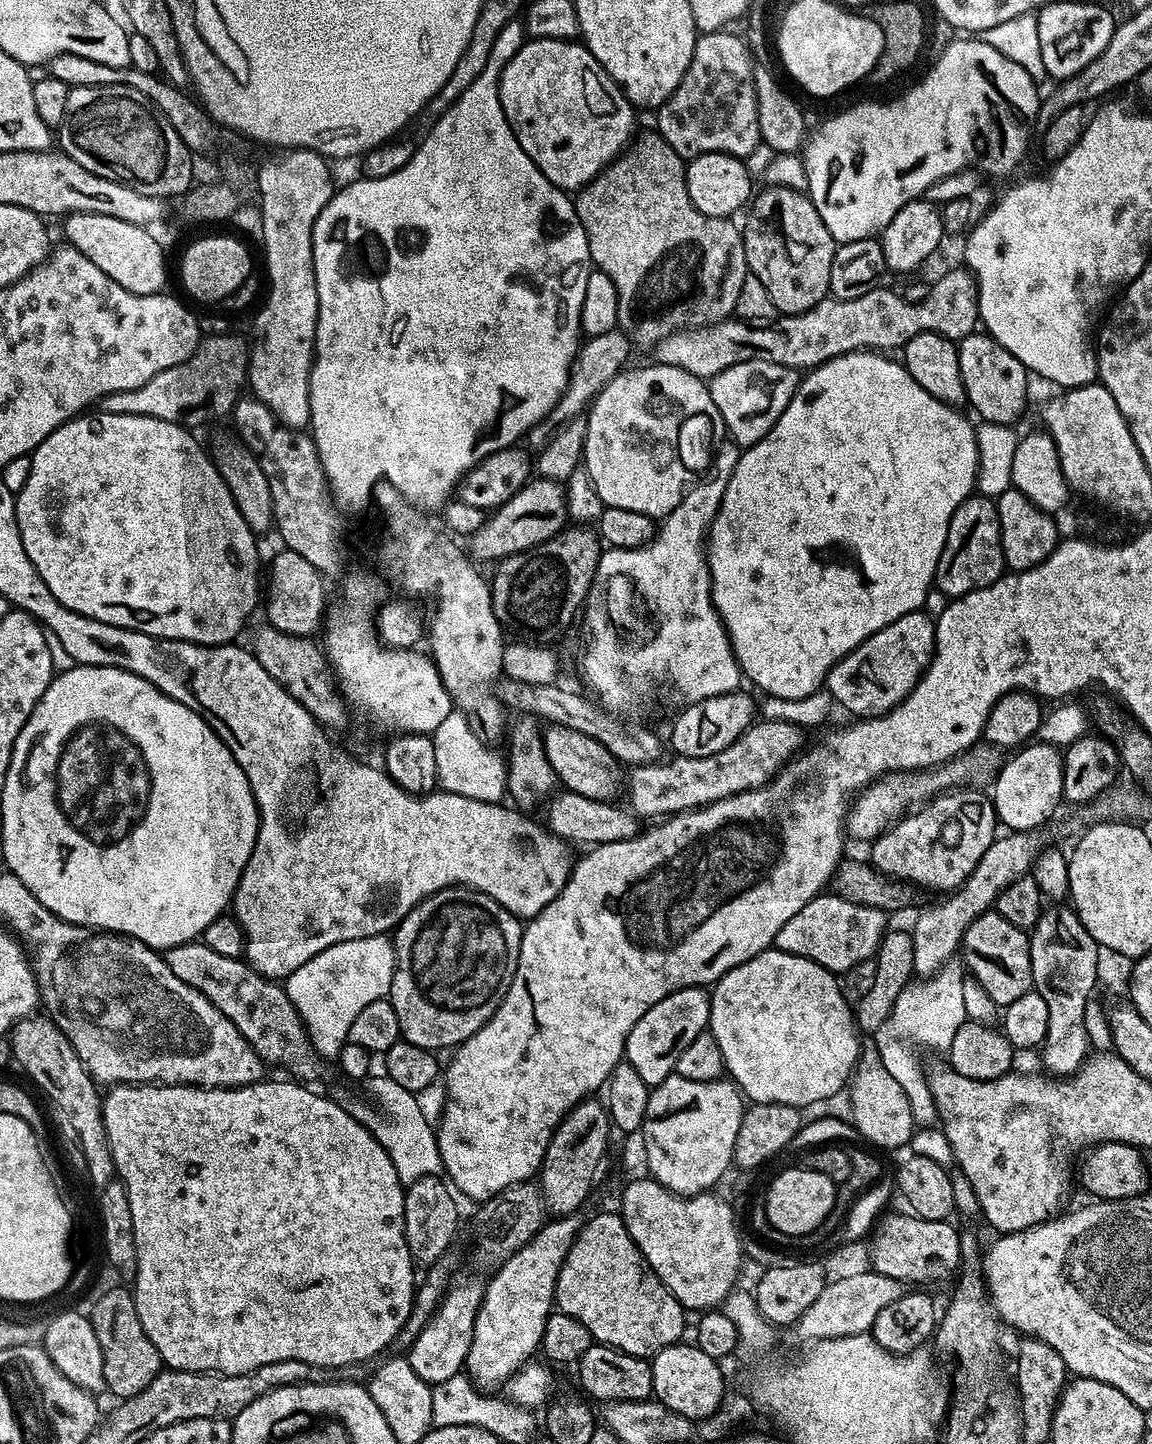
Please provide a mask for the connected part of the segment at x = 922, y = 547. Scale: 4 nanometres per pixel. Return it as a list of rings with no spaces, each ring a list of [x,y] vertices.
[[[876,350],[847,352],[811,369],[801,379],[800,385],[796,388],[794,398],[790,398],[790,402],[786,406],[786,410],[782,410],[778,422],[759,442],[751,444],[750,447],[741,451],[738,466],[734,466],[734,474],[730,474],[730,486],[726,486],[726,494],[722,494],[718,514],[708,528],[706,555],[708,569],[712,575],[712,601],[722,618],[724,629],[728,631],[728,637],[734,650],[734,658],[738,662],[743,679],[747,683],[749,680],[754,687],[761,688],[765,697],[773,696],[779,700],[793,700],[794,698],[806,698],[806,694],[821,691],[825,687],[828,672],[839,660],[846,658],[846,654],[850,654],[859,644],[866,642],[866,638],[878,634],[878,630],[890,626],[890,622],[898,622],[898,618],[902,618],[906,614],[921,611],[926,602],[926,594],[934,587],[938,558],[942,558],[942,550],[946,546],[946,534],[950,526],[950,518],[954,518],[954,510],[958,510],[958,506],[962,506],[962,502],[966,497],[973,495],[976,487],[976,475],[980,469],[980,459],[978,458],[978,442],[976,441],[976,430],[973,421],[968,421],[960,413],[960,410],[957,410],[953,405],[934,398],[934,394],[929,394],[927,390],[922,390],[922,386],[918,386],[918,382],[914,382],[914,378],[910,378],[910,374],[904,369],[903,363],[899,359],[891,360],[888,356],[891,355],[881,354]]]

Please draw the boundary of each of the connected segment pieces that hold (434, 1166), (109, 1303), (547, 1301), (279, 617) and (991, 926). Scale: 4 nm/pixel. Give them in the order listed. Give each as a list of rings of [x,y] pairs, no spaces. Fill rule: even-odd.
[[[386,1074],[372,1084],[372,1096],[380,1103],[380,1112],[375,1112],[368,1104],[356,1100],[350,1104],[350,1111],[359,1124],[365,1124],[378,1138],[382,1150],[390,1154],[390,1162],[394,1162],[394,1170],[398,1170],[398,1178],[401,1184],[407,1186],[418,1182],[418,1178],[427,1176],[440,1176],[444,1163],[442,1154],[438,1150],[436,1141],[436,1128],[428,1121],[424,1108],[419,1104],[417,1093],[410,1090],[402,1090],[398,1082],[394,1082]]]
[[[121,1286],[103,1294],[91,1305],[90,1319],[94,1334],[98,1334],[98,1346],[102,1346],[102,1370],[104,1386],[120,1400],[136,1396],[162,1371],[162,1361],[154,1342],[146,1338],[142,1321],[138,1318],[135,1295],[127,1287]]]
[[[578,1211],[571,1212],[568,1216],[557,1215],[549,1219],[538,1230],[538,1234],[534,1234],[534,1238],[526,1242],[526,1246],[522,1246],[509,1260],[505,1260],[493,1271],[496,1273],[493,1274],[492,1280],[490,1276],[484,1289],[482,1306],[478,1310],[478,1318],[474,1320],[474,1342],[470,1342],[470,1354],[464,1363],[466,1375],[476,1388],[480,1390],[503,1389],[509,1378],[535,1357],[532,1355],[538,1352],[546,1322],[554,1311],[556,1279],[560,1273],[560,1267],[562,1262],[566,1262],[566,1254],[576,1240],[577,1234],[584,1229],[586,1223],[584,1215],[583,1211]]]
[[[282,548],[273,558],[270,576],[266,578],[267,623],[269,627],[282,630],[291,636],[313,637],[322,627],[326,618],[326,583],[323,573],[312,566],[306,558]],[[316,631],[316,633],[314,633]]]
[[[994,910],[983,912],[966,930],[964,943],[962,945],[962,963],[965,969],[970,973],[971,979],[973,976],[973,978],[980,983],[981,990],[984,991],[997,1006],[1003,1006],[1014,1002],[1017,998],[1022,998],[1022,994],[1026,994],[1032,988],[1029,939],[1029,933],[1025,931],[1025,929],[1006,922],[1006,918],[1002,918],[1002,914],[998,914]]]

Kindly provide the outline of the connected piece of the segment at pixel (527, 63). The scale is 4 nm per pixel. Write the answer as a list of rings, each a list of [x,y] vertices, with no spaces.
[[[525,39],[518,54],[514,54],[514,58],[510,58],[510,62],[506,62],[506,66],[500,72],[500,101],[502,102],[502,110],[506,114],[506,122],[514,130],[522,150],[526,150],[526,154],[530,154],[534,166],[538,166],[538,170],[542,170],[542,174],[546,174],[550,183],[563,188],[569,194],[579,193],[580,189],[587,186],[603,168],[608,167],[617,156],[621,155],[624,149],[632,143],[634,133],[637,131],[636,115],[638,112],[624,96],[624,91],[612,81],[610,74],[606,74],[606,70],[596,61],[594,54],[590,54],[590,50],[584,47],[583,43],[571,40]]]

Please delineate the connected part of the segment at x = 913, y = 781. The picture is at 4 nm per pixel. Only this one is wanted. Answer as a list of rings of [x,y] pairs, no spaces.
[[[977,746],[963,752],[961,756],[955,756],[952,760],[938,765],[936,768],[926,768],[918,772],[889,772],[880,777],[874,784],[869,784],[863,792],[855,797],[854,803],[851,805],[846,821],[846,832],[849,837],[852,836],[856,840],[865,840],[871,842],[877,836],[881,836],[884,831],[892,827],[901,816],[905,815],[909,810],[915,809],[917,806],[923,805],[934,796],[941,795],[949,790],[967,788],[969,786],[980,786],[984,779],[991,777],[998,768],[997,749],[991,746]]]

